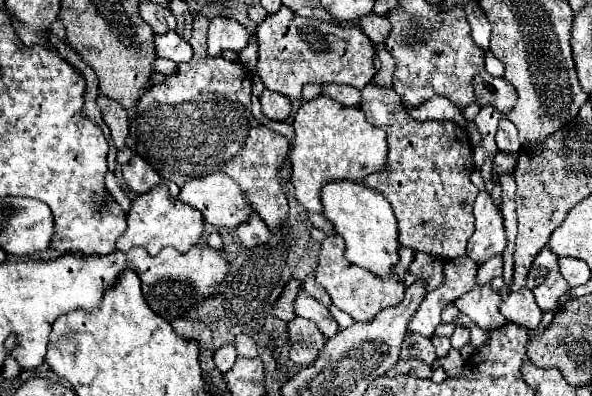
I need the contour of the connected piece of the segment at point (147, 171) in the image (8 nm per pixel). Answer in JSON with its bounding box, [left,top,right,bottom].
[121,155,163,193]

